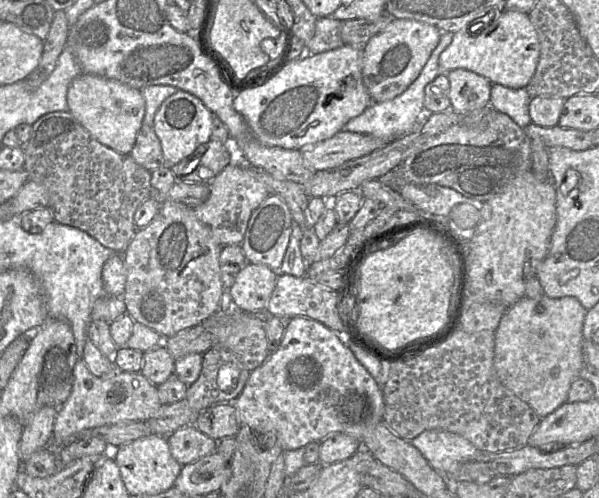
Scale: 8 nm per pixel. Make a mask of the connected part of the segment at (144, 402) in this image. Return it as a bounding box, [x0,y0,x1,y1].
[52,360,162,445]

